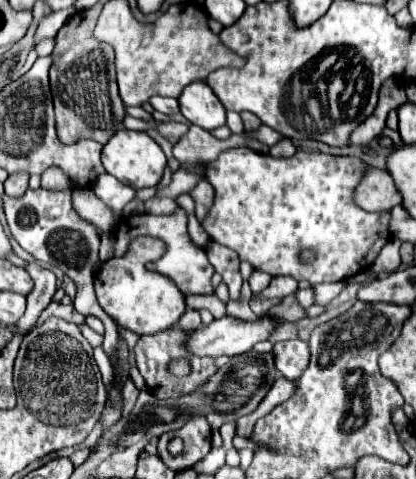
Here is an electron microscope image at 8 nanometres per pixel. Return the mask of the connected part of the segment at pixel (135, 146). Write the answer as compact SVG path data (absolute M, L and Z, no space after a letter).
M119 130L105 146L101 152L101 162L105 166L105 170L115 176L119 182L133 186L135 190L141 188L149 188L149 186L157 186L163 170L167 166L167 158L163 154L163 150L159 148L159 144L145 132L131 132L131 130Z

